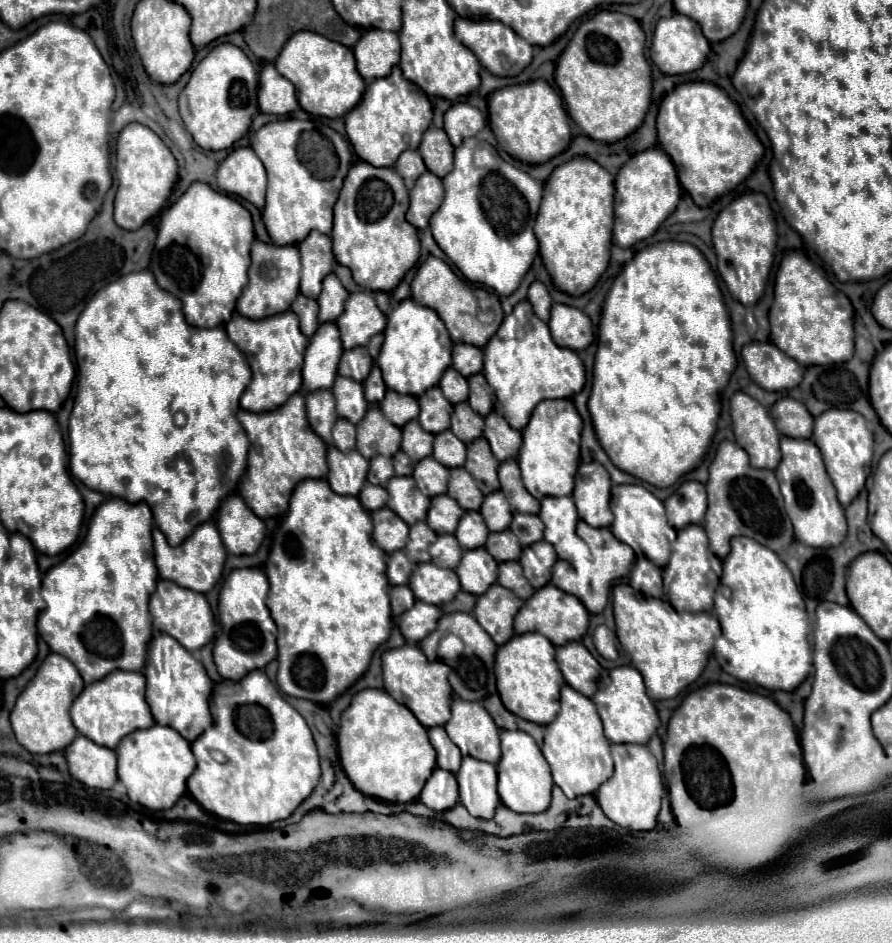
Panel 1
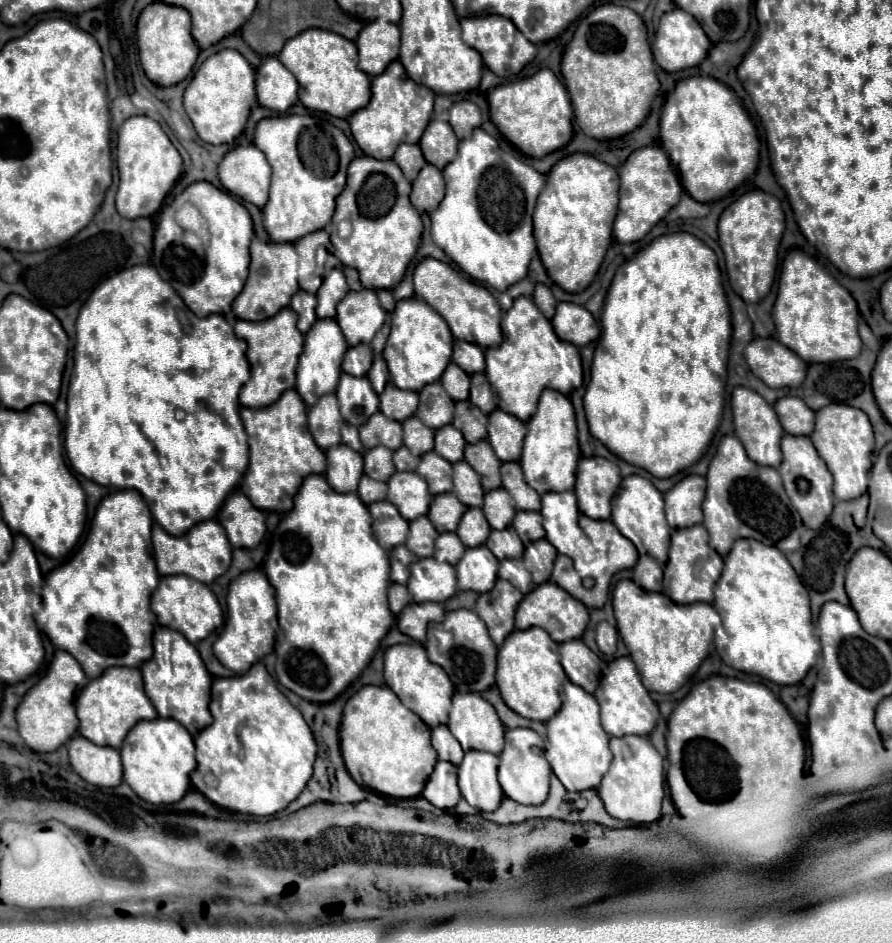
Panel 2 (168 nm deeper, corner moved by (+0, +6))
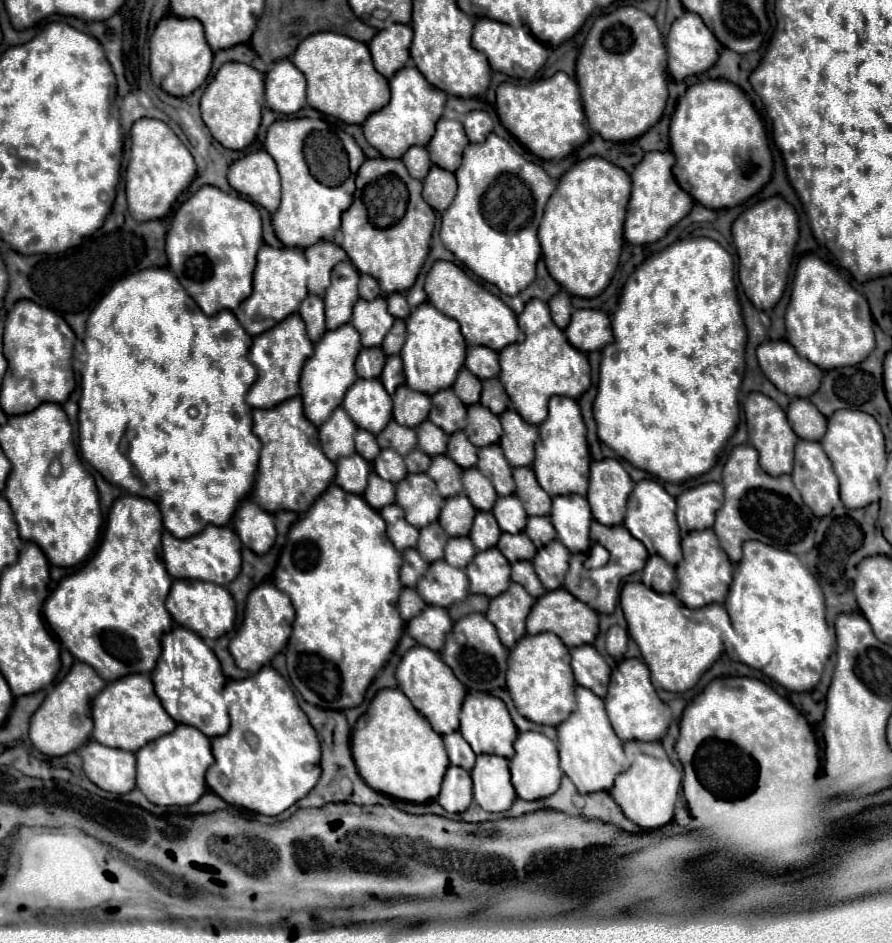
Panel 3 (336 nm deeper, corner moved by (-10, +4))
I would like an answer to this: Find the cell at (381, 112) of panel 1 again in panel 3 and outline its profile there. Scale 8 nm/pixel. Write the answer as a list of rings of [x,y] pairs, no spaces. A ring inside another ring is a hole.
[[[405,66],[403,70],[399,70],[389,80],[389,88],[391,88],[389,104],[383,106],[381,110],[377,110],[375,114],[371,114],[363,122],[363,134],[365,134],[367,142],[381,152],[381,156],[401,158],[411,146],[415,146],[415,144],[427,146],[427,142],[433,138],[435,124],[441,118],[443,108],[445,108],[447,94],[443,94],[443,90],[431,86],[423,78],[423,74],[419,74],[419,70],[415,66]]]

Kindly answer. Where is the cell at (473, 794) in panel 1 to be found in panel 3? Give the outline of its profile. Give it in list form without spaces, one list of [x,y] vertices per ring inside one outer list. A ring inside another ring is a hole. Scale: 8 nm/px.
[[[479,754],[471,770],[475,802],[485,812],[505,812],[511,808],[515,788],[511,784],[509,760],[497,754]]]

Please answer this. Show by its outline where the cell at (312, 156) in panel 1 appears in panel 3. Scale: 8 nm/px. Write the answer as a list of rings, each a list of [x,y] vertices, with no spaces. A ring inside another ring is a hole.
[[[291,118],[273,122],[267,130],[265,150],[273,156],[281,174],[283,196],[279,210],[273,214],[273,228],[277,238],[291,248],[307,248],[319,240],[333,240],[341,224],[341,214],[353,202],[355,172],[363,162],[363,150],[359,146],[353,148],[349,144],[347,156],[337,132],[325,120],[311,118]]]

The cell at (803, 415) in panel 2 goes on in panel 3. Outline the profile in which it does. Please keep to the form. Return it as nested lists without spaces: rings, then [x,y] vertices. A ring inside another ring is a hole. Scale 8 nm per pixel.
[[[795,398],[787,408],[787,420],[799,438],[821,440],[827,430],[827,418],[807,400]]]

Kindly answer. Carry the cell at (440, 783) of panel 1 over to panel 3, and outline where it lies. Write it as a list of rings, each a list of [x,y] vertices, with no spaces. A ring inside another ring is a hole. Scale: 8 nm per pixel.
[[[449,766],[441,784],[441,792],[435,798],[447,812],[465,812],[473,800],[473,782],[467,770]]]

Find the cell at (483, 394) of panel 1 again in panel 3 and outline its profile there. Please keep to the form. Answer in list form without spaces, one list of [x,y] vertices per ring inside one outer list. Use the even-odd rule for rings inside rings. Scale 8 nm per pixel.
[[[489,378],[483,380],[483,394],[481,394],[481,404],[487,406],[493,414],[503,414],[507,408],[507,398],[505,398],[505,390],[503,384],[499,382],[499,378]]]

